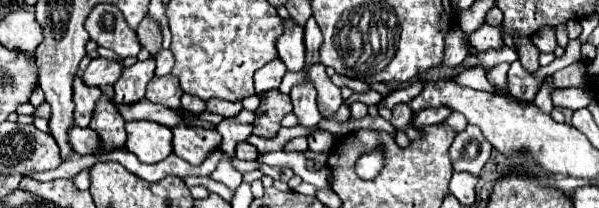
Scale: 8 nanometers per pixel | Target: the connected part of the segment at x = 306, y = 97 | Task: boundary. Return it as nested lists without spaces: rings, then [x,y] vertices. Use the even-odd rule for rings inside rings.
[[[309,79],[295,85],[291,89],[291,101],[293,101],[293,113],[299,117],[299,125],[303,127],[315,127],[321,121],[321,113],[317,109],[317,91]]]

